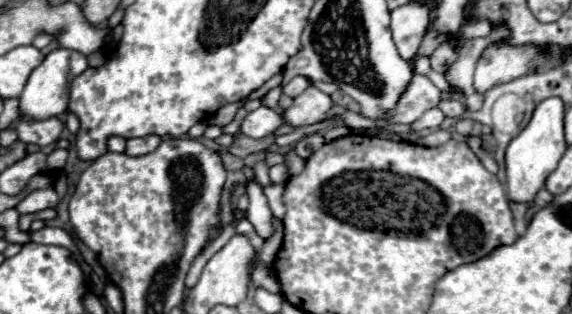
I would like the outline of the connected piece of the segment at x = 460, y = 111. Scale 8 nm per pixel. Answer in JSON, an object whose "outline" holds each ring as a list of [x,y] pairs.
{"outline":[[[442,97],[440,103],[438,103],[438,107],[442,109],[442,113],[444,113],[446,117],[460,119],[460,117],[464,115],[464,103],[462,103],[462,101],[456,101],[456,99],[446,99],[446,97]]]}

